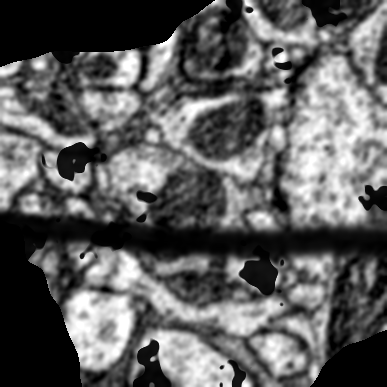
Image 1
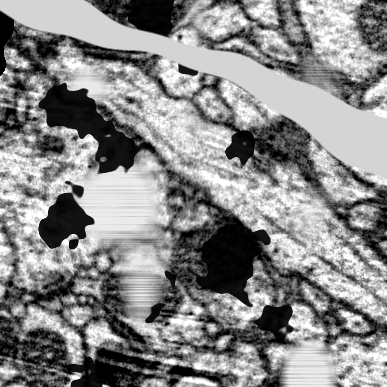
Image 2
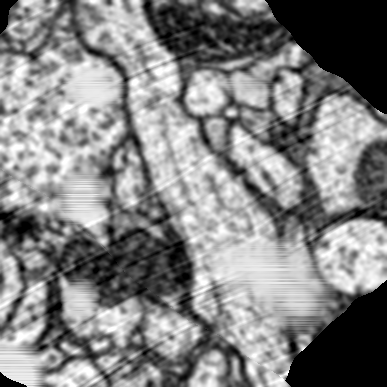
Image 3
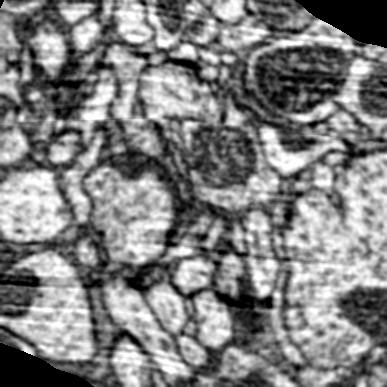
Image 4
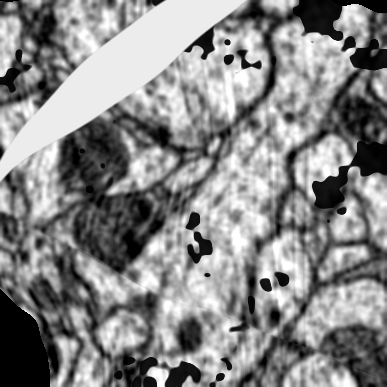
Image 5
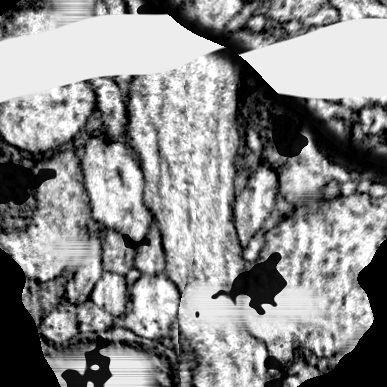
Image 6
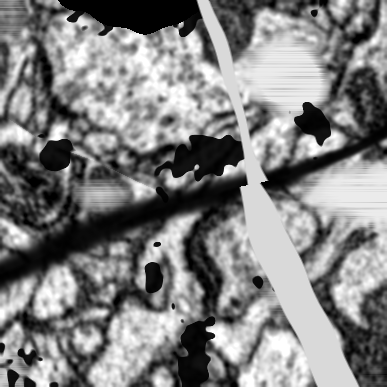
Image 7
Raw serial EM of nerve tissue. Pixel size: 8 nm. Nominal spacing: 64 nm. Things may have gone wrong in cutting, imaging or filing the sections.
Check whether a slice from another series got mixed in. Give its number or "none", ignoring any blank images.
none

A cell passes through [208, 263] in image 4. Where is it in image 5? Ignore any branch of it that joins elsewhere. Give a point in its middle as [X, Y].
[299, 212]

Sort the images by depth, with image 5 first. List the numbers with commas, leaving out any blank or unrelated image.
5, 6, 3, 2, 1, 7, 4

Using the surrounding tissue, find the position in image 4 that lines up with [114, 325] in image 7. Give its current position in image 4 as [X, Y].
[84, 64]

